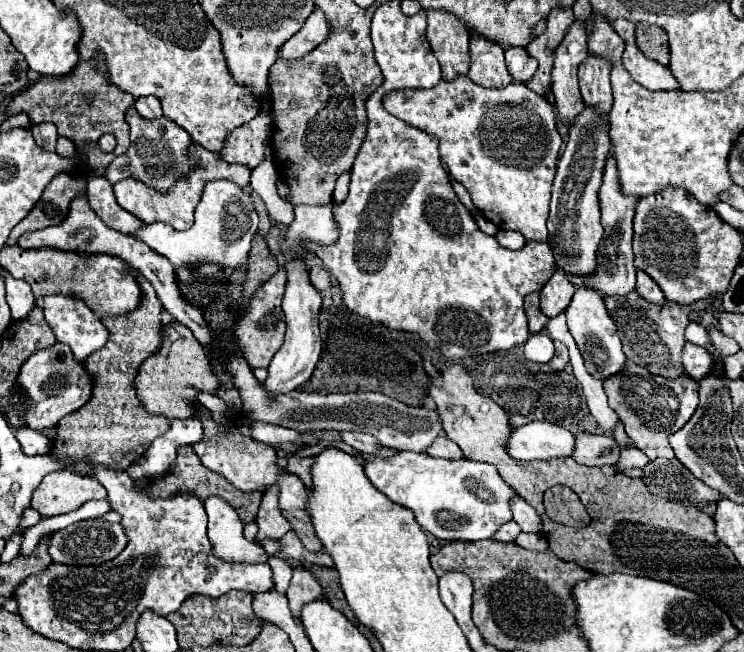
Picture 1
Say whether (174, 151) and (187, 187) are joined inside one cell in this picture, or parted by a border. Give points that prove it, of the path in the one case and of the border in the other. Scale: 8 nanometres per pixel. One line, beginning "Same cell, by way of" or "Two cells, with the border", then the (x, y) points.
Two cells, with the border (126, 179), (136, 179), (160, 194), (167, 194), (176, 185), (176, 182), (185, 178), (199, 166), (199, 162), (189, 157), (188, 154), (193, 143)

